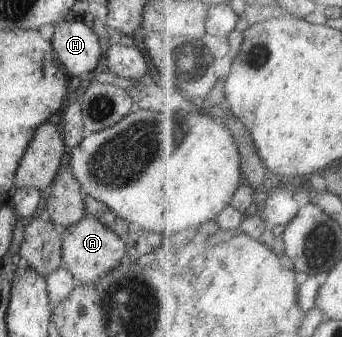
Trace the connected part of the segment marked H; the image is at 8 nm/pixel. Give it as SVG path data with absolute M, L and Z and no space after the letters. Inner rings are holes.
M79 17L71 21L62 20L55 24L50 42L62 67L67 68L69 75L81 80L97 68L103 50L93 29Z

